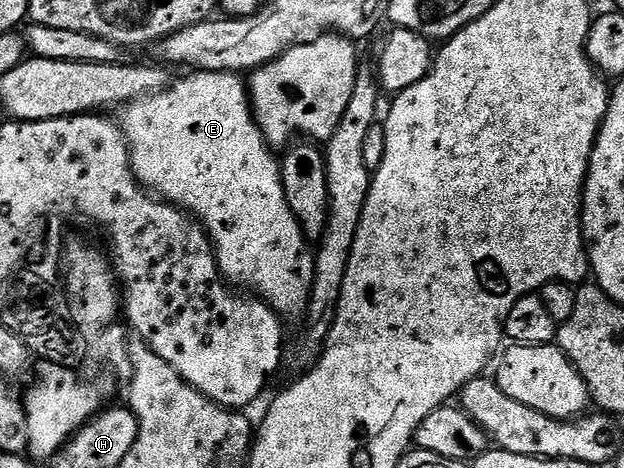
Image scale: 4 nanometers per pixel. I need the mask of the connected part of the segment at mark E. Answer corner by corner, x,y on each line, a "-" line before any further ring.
198,70
185,74
188,75
178,79
177,82
175,79
167,90
127,103
119,111
121,114
120,118
118,117
118,122
128,139
128,155
132,158
132,171
136,174
136,180
141,186
159,195
161,199
171,202
173,206
178,206
181,210
187,210
203,226
204,233
212,239
212,248
216,251
216,263
220,265
221,275
233,287
243,288
245,291
263,298
281,316
303,315
308,309
308,297
312,291
312,281
314,280
314,268
316,267
314,254
310,249
309,239
304,237
294,212
290,212
290,208
286,204
286,192
282,188
280,163
277,155
272,155
273,147
265,140
264,134
258,128
256,118
252,114
249,87
246,85
245,79
243,82
243,77
240,74
227,74
225,70
222,72

